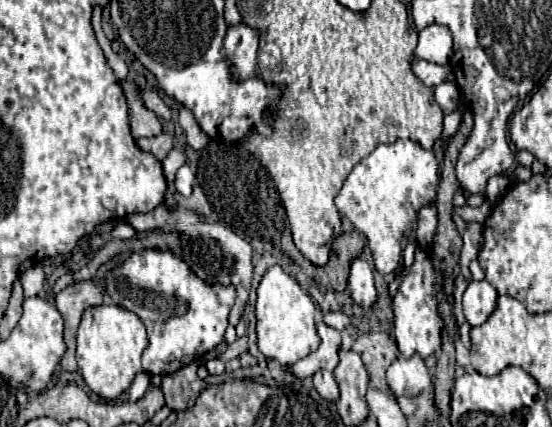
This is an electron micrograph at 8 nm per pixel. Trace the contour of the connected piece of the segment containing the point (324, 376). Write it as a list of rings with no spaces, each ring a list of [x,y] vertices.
[[[318,370],[314,376],[312,376],[312,384],[316,388],[316,392],[328,400],[328,402],[336,402],[338,400],[338,384],[332,376],[332,372],[328,370]]]

